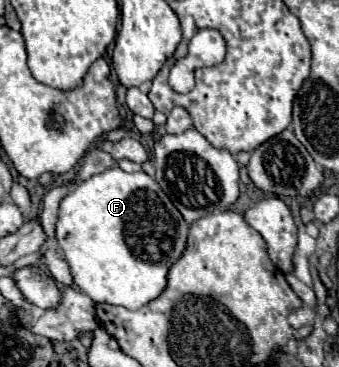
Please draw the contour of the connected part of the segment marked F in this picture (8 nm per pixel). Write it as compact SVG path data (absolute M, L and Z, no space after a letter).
M113 166L83 180L61 200L55 234L65 252L73 282L93 302L117 304L129 310L137 310L143 304L155 300L165 290L167 272L185 250L189 224L151 176L145 172L123 172L119 166Z

